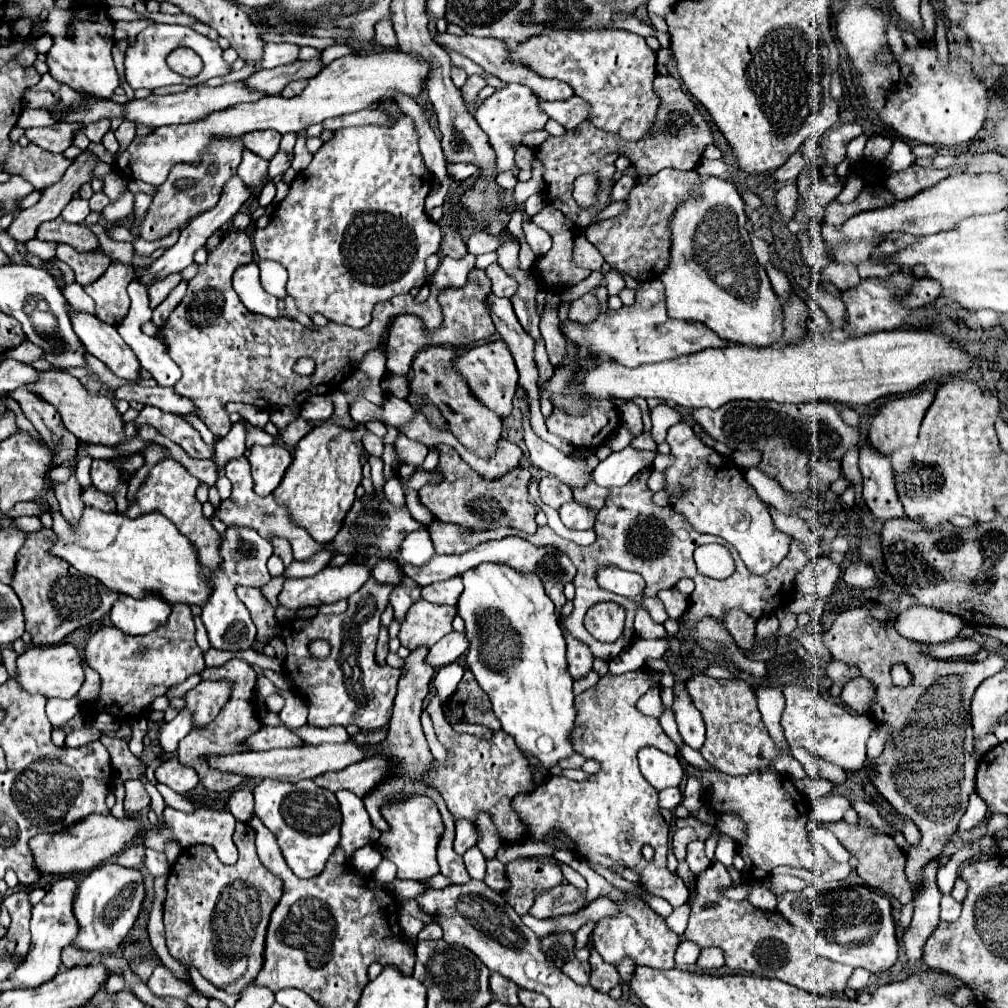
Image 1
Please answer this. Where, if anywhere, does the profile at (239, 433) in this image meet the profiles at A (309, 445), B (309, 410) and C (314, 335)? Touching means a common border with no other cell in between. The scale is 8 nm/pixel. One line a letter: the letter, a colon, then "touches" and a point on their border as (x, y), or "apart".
A: apart
B: apart
C: touches (227, 433)

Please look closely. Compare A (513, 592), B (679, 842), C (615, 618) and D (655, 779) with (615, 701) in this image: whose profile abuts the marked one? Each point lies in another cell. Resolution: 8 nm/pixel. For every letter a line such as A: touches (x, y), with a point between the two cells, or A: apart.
A: touches (573, 725)
B: touches (669, 839)
C: apart
D: touches (639, 767)

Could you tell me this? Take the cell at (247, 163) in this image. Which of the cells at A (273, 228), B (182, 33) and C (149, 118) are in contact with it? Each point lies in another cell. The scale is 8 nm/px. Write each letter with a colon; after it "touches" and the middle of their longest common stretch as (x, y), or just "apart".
A: apart
B: apart
C: apart

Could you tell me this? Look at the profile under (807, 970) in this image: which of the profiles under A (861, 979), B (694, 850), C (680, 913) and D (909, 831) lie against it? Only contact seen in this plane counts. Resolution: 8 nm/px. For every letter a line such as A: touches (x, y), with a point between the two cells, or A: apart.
A: touches (848, 977)
B: touches (704, 870)
C: touches (689, 910)
D: apart

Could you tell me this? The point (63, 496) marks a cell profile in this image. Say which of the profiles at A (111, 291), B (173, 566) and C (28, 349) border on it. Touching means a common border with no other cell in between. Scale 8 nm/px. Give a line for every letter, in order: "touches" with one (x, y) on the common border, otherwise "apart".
A: apart
B: touches (68, 520)
C: apart

